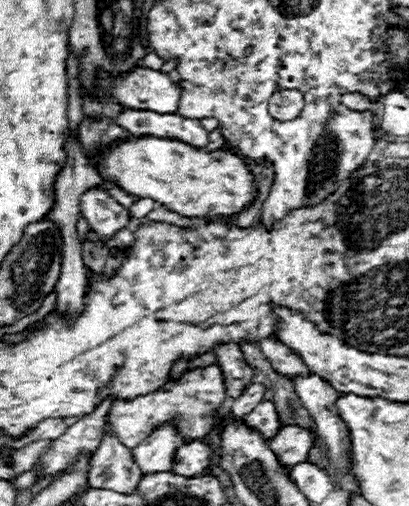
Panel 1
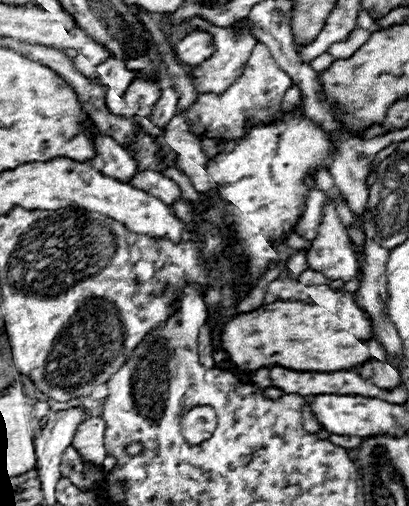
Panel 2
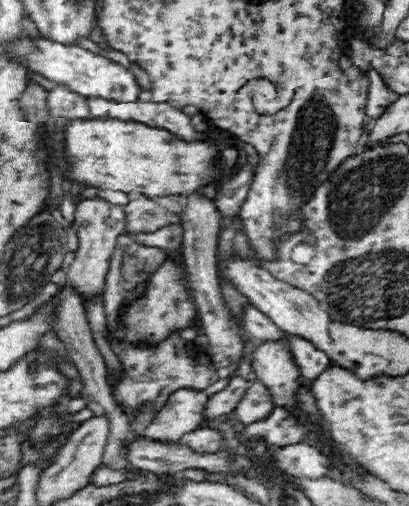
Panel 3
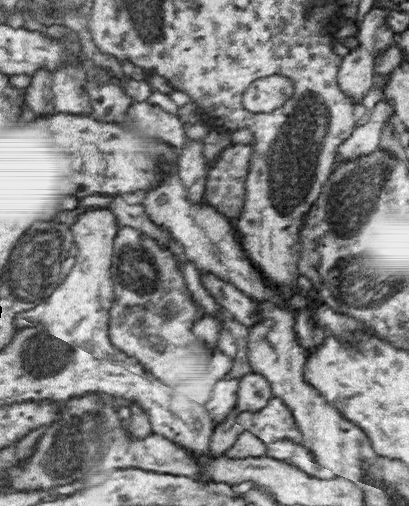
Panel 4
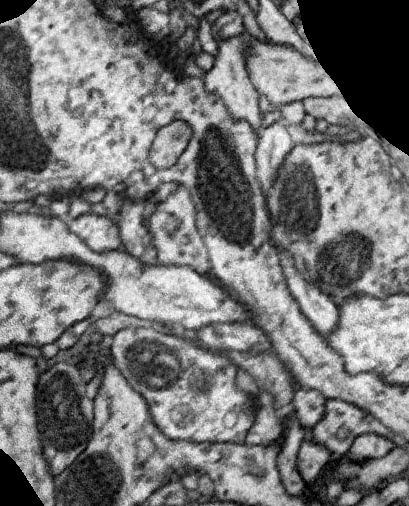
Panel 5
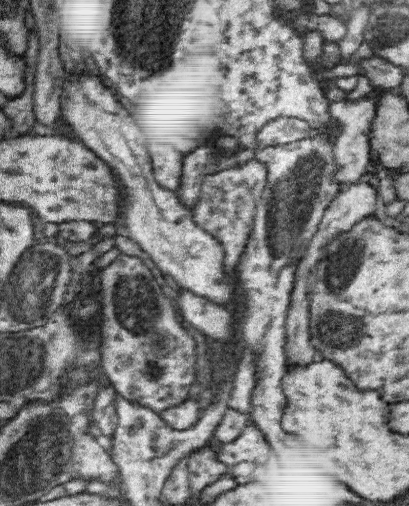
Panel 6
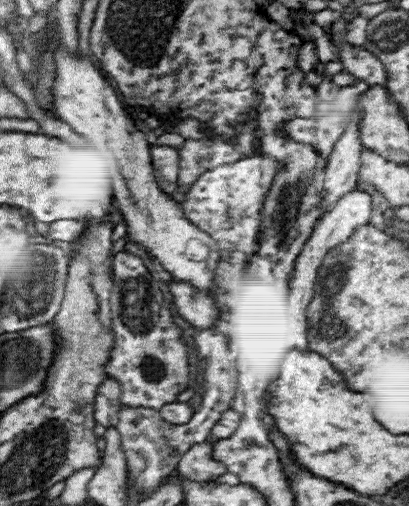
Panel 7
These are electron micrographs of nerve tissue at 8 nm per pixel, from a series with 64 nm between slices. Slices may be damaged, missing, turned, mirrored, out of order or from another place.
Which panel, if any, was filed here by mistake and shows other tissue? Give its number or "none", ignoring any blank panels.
none

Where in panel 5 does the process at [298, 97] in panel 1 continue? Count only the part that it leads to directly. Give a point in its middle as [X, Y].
[171, 141]

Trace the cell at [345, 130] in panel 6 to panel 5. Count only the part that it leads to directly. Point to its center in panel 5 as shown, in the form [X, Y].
[229, 79]

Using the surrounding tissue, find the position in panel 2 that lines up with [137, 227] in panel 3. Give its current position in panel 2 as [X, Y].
[294, 250]

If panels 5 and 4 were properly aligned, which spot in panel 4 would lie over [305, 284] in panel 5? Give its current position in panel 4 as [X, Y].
[310, 283]

